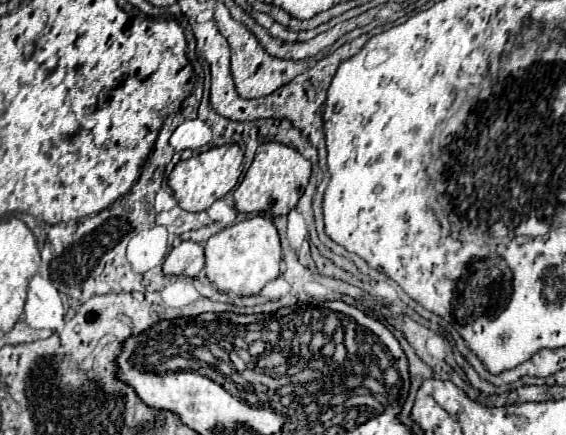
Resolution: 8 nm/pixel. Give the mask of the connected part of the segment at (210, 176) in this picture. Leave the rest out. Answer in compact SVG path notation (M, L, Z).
M237 144L217 146L197 156L191 156L189 160L181 160L169 174L169 186L173 190L177 204L187 212L207 210L215 200L223 198L237 184L243 170L241 162L243 162L243 150Z

